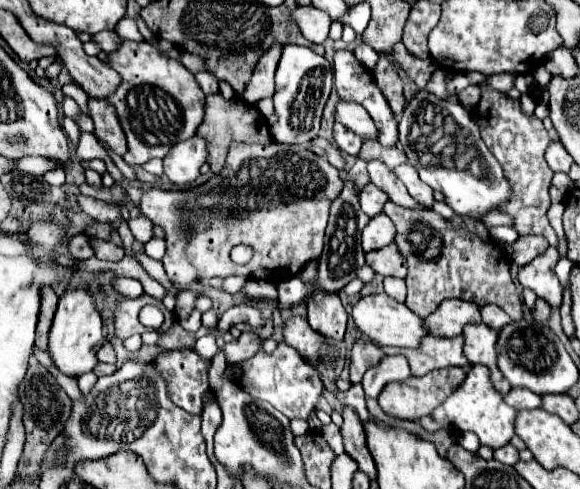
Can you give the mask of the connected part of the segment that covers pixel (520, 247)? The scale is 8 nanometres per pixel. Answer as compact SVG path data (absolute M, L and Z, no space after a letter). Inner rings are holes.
M519 236L517 242L513 242L511 260L521 268L521 266L529 264L535 256L545 252L547 246L549 244L547 244L547 240L543 236Z

